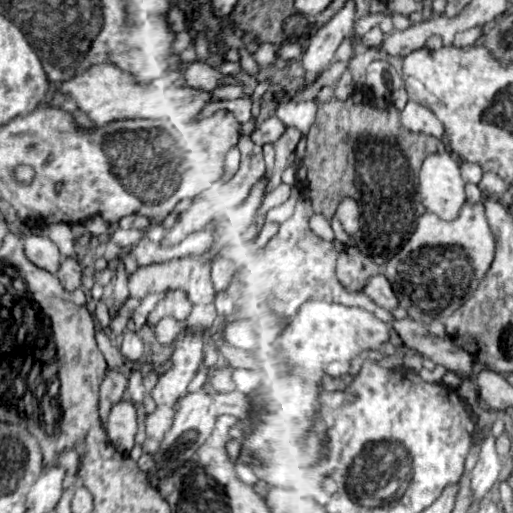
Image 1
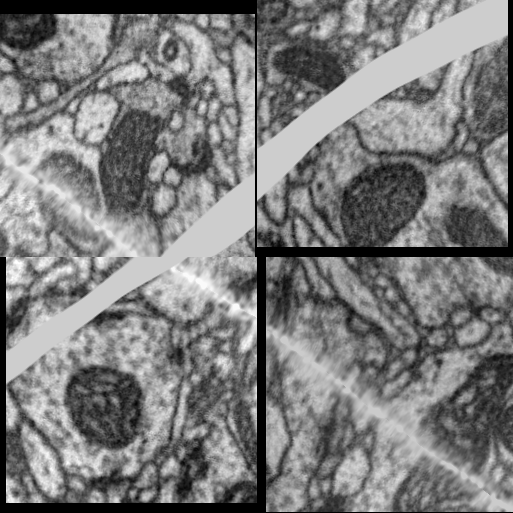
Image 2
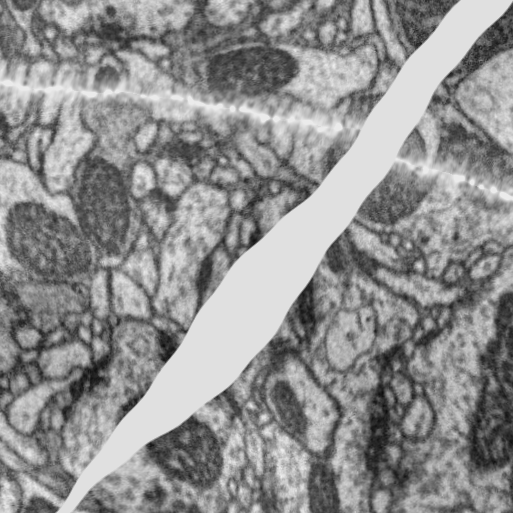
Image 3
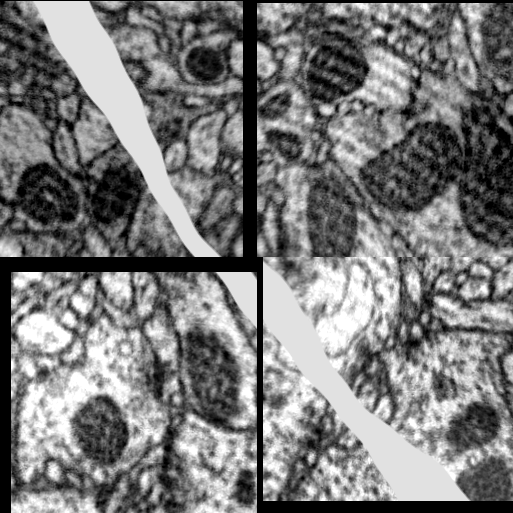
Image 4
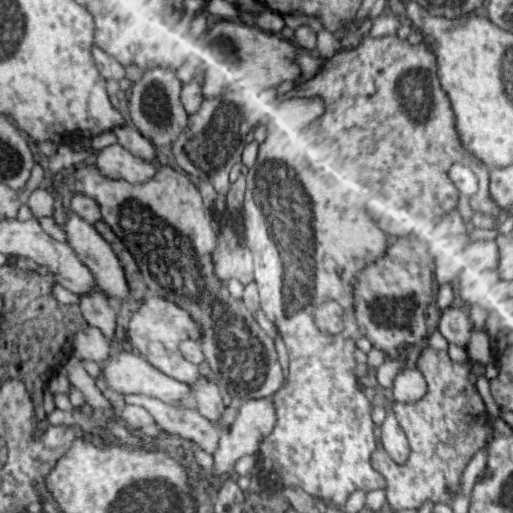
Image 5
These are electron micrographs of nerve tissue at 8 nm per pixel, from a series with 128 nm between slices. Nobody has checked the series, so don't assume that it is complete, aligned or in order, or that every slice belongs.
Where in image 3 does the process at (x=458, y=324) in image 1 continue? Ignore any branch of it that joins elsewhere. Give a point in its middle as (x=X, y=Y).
(x=3, y=352)

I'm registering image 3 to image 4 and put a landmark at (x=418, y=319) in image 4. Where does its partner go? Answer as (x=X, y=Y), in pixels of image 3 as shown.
(x=433, y=310)

